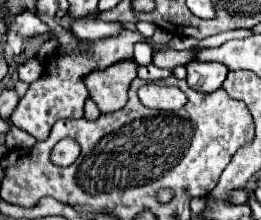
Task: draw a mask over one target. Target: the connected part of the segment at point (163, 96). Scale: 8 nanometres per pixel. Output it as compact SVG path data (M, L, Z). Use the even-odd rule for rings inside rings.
M150 83L150 85L140 87L138 97L146 107L164 109L164 111L180 109L186 103L186 95L178 87L164 87L158 83Z

